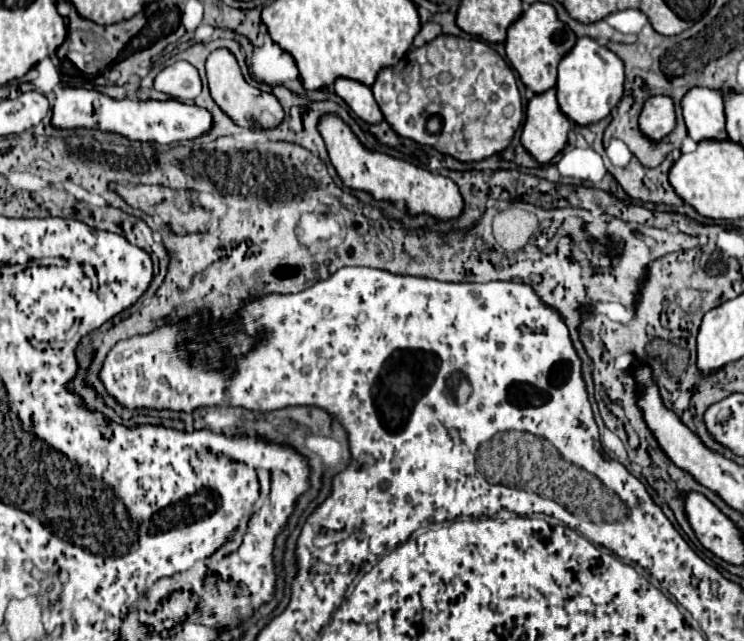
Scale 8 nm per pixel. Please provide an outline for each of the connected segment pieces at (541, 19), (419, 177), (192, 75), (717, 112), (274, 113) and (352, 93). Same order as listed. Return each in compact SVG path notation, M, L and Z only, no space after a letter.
M533 3L519 21L509 27L505 49L507 59L513 69L519 73L519 79L533 93L545 93L557 83L557 65L559 61L573 49L577 43L577 35L567 29L565 23L557 19L557 13L547 3Z
M325 115L319 123L319 131L321 131L321 137L325 139L329 159L331 159L331 163L333 163L333 167L335 167L335 171L341 177L345 187L365 191L375 201L395 203L395 201L403 199L405 207L411 215L429 213L435 219L461 217L465 203L463 203L463 197L459 193L459 187L451 179L447 179L439 173L429 173L429 171L415 167L403 159L395 159L391 155L365 149L359 143L359 139L353 135L353 131L337 115Z
M177 61L155 77L155 89L173 99L195 99L201 93L201 87L197 69L187 61Z
M691 89L687 97L681 101L685 125L689 131L689 137L699 143L707 139L725 141L725 109L723 99L713 89Z
M217 49L217 51L213 51L209 55L209 59L207 59L207 81L209 81L213 101L221 107L221 111L225 115L229 115L233 119L235 125L239 125L239 127L255 127L255 129L275 129L275 127L281 125L283 107L279 105L277 97L271 95L271 93L263 93L257 87L249 85L243 79L241 69L239 69L239 65L237 65L231 51Z
M337 79L333 85L335 93L351 107L351 111L363 119L369 125L381 123L383 115L379 111L379 105L371 93L371 89L359 81L353 79Z

